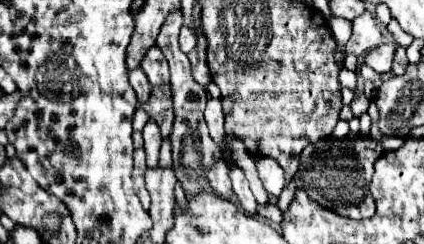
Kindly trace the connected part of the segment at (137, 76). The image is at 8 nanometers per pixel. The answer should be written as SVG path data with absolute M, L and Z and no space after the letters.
M132 68L132 70L128 72L128 78L130 78L130 84L132 84L134 92L136 92L136 98L138 98L140 102L144 102L144 100L150 96L150 90L152 90L152 86L150 86L144 70L142 70L142 68Z

